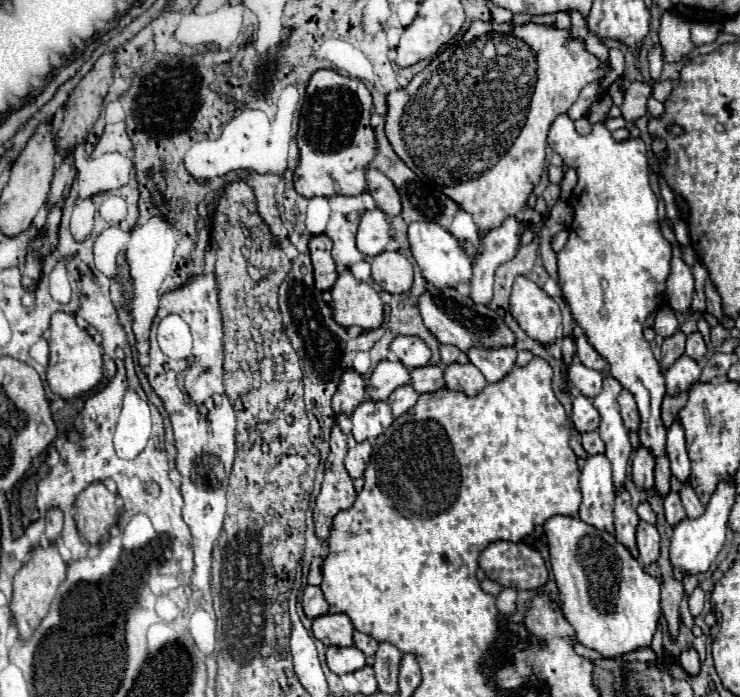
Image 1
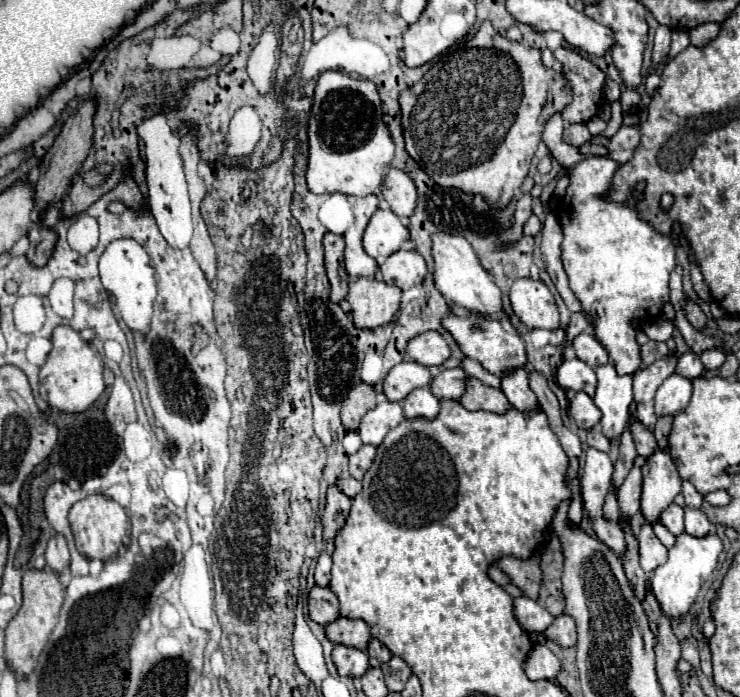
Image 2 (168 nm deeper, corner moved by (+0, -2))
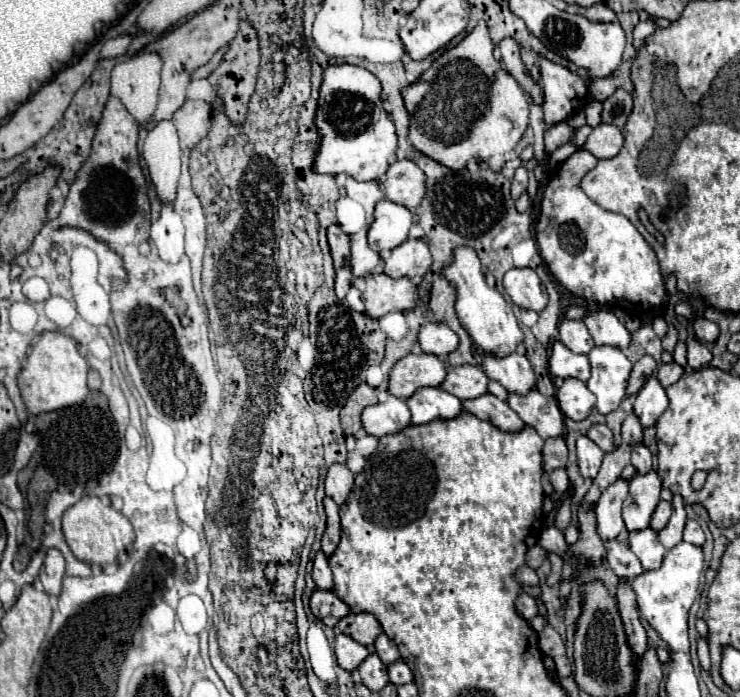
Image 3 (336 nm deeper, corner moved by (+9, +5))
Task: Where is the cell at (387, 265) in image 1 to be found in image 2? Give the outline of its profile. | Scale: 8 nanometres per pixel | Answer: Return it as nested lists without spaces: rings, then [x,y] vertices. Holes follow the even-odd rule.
[[[398,250],[388,256],[384,264],[380,264],[380,272],[388,284],[396,284],[400,290],[408,290],[424,282],[428,266],[416,250]]]

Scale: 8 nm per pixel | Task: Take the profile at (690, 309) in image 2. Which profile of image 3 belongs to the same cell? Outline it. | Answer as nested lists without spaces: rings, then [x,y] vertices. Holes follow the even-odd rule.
[[[695,319],[693,331],[695,331],[697,339],[703,341],[703,343],[713,343],[719,335],[719,327],[713,321],[707,321],[707,319]]]

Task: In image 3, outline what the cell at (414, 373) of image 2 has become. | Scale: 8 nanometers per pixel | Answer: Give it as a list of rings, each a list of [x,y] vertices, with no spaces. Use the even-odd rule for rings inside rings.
[[[409,353],[399,359],[389,373],[389,393],[407,399],[419,387],[439,387],[445,379],[447,367],[439,357],[427,353]]]

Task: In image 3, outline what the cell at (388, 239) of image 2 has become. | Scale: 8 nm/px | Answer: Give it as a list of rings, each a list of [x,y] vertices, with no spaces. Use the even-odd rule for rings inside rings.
[[[383,199],[375,205],[375,219],[367,231],[367,241],[375,251],[395,249],[407,239],[411,225],[413,213],[409,209]]]

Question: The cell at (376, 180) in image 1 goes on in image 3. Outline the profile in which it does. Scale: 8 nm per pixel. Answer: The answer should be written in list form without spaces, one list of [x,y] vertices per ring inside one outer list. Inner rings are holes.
[[[409,159],[395,161],[387,169],[383,191],[385,199],[395,201],[399,205],[407,205],[407,209],[415,211],[425,195],[425,175]]]

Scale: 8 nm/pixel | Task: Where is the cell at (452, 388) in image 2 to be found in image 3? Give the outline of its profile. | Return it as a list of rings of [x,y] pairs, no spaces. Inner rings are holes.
[[[459,365],[447,369],[447,377],[439,389],[459,397],[459,399],[473,399],[487,393],[487,375],[477,365]]]

